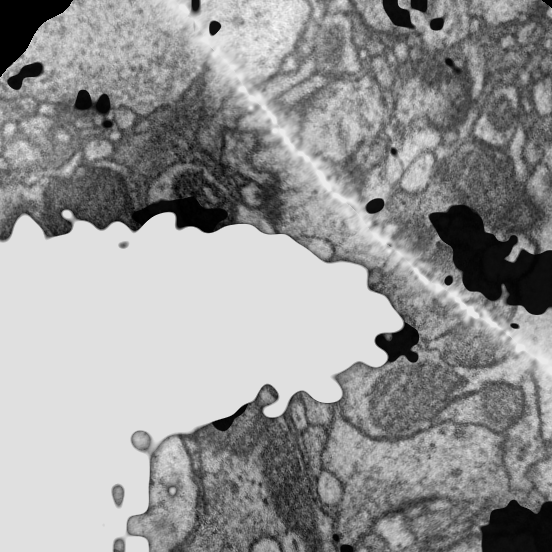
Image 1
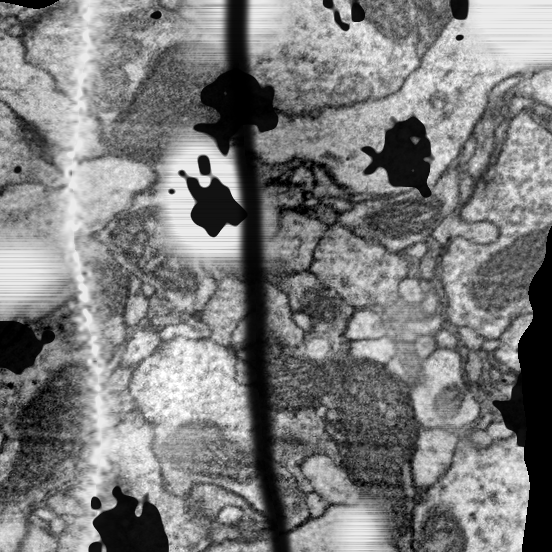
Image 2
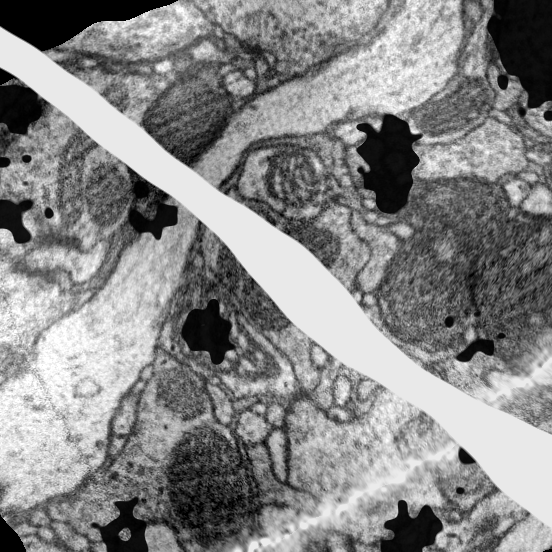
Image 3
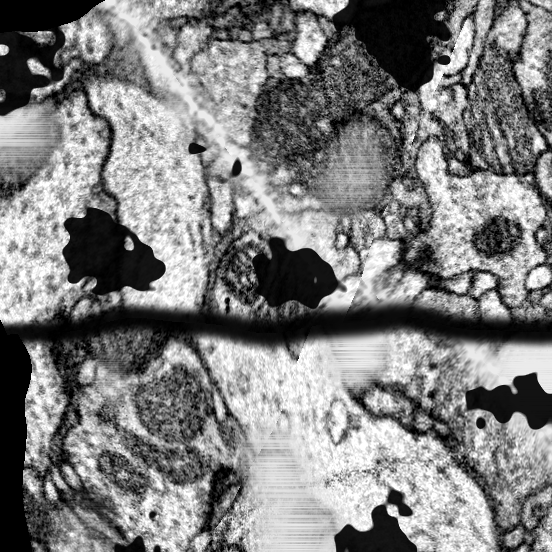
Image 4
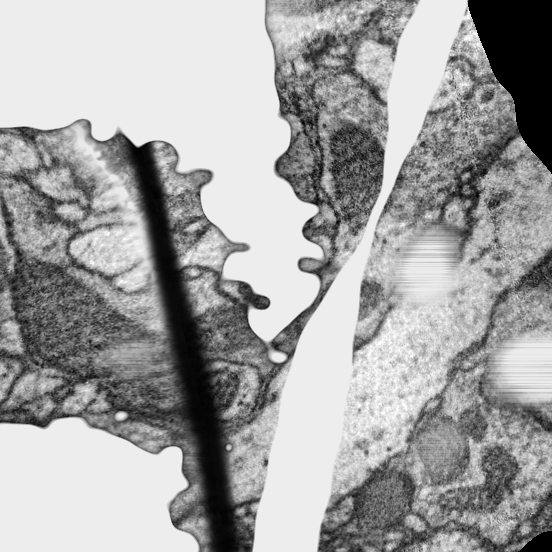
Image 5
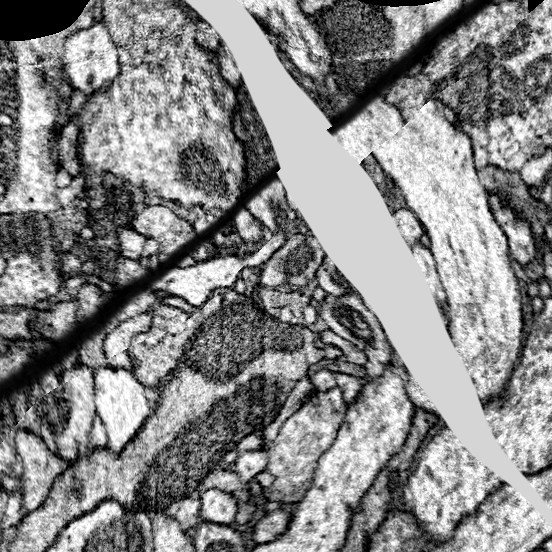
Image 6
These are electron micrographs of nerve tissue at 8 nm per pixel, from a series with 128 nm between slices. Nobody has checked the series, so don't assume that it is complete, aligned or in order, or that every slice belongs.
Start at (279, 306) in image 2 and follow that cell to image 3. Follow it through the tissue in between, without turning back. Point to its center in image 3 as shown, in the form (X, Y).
(384, 246)

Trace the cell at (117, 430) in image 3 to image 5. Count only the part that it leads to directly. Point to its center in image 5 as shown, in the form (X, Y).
(454, 215)

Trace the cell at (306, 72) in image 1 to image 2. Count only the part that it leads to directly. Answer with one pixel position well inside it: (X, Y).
(325, 186)

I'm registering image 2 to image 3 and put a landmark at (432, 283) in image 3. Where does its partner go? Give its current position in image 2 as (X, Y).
(284, 353)

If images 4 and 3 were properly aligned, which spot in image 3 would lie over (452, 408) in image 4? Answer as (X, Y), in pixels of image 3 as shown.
(122, 466)

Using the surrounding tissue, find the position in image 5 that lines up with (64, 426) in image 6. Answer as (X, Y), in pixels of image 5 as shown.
(83, 191)

